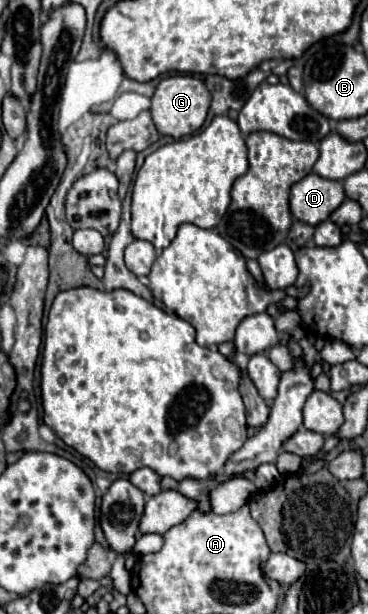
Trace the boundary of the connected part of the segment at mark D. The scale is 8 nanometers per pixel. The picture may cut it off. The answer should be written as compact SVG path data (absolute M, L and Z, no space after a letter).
M317 174L305 176L301 182L291 186L291 214L299 222L317 226L327 220L335 208L345 200L343 184L337 180L327 180Z

